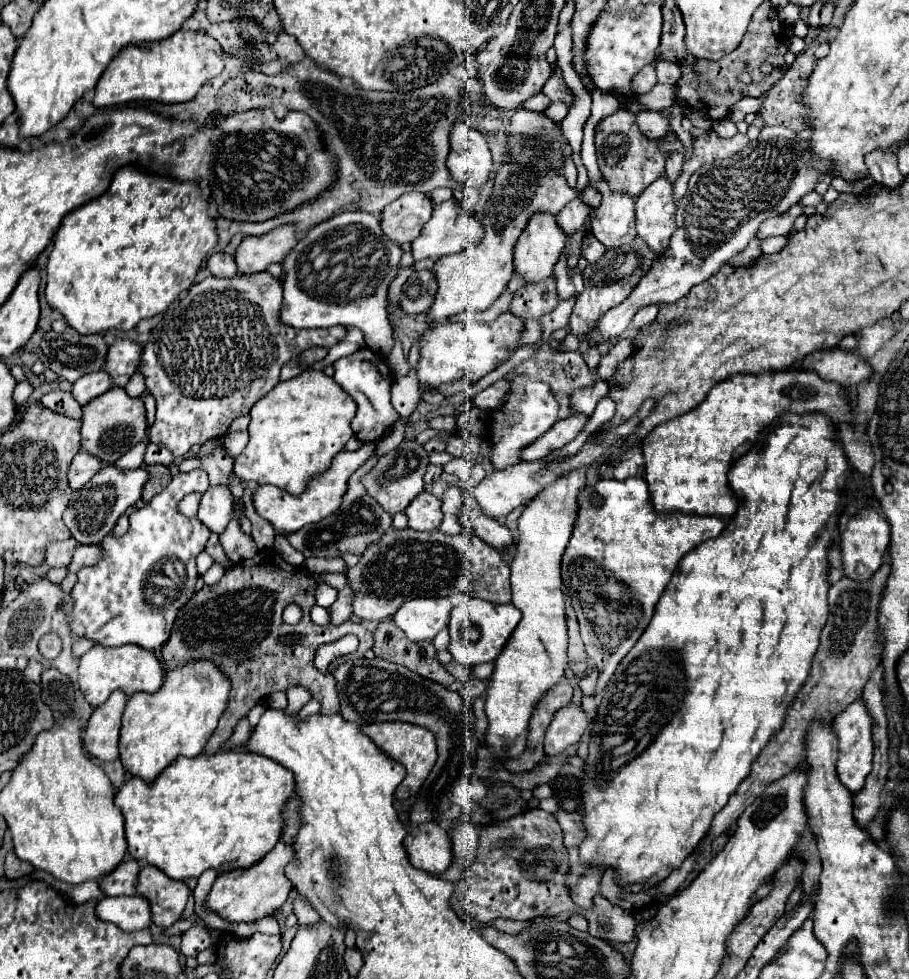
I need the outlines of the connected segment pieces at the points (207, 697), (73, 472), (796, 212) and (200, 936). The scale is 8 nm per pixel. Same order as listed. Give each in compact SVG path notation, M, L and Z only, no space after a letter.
M198 661L198 663L188 663L180 669L168 671L162 687L156 693L132 695L126 703L126 709L122 715L122 731L120 731L120 761L124 769L132 777L142 777L146 783L152 783L178 755L184 755L184 757L200 755L204 751L208 737L216 729L220 715L226 709L228 691L230 691L228 677L210 661Z
M78 451L68 467L68 485L72 485L74 491L84 487L88 483L88 479L92 479L92 475L100 469L100 465L102 463L98 461L98 457L92 457L90 453Z
M794 205L786 213L780 213L780 217L770 217L768 221L764 221L764 225L760 225L756 239L766 239L774 235L790 235L792 225L800 215L802 215L802 205Z
M194 925L192 929L188 929L182 935L182 943L180 943L180 953L184 957L196 957L200 951L204 951L206 947L212 945L212 939L208 935L208 931L204 927Z

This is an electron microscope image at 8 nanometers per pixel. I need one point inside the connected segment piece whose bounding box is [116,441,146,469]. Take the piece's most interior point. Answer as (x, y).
(135, 458)

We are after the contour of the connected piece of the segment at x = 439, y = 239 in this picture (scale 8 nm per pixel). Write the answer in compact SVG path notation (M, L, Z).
M456 199L444 201L440 205L434 207L434 213L430 217L430 221L422 227L422 233L418 239L412 241L412 257L414 261L422 261L422 259L440 259L444 255L452 255L458 253L460 249L466 249L468 245L480 243L482 237L482 225L478 219L474 217L466 217L462 215L462 207Z

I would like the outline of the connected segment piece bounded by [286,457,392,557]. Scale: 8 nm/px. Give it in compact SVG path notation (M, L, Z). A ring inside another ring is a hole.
M370 457L360 469L356 469L356 473L352 473L352 477L348 479L348 491L344 493L344 501L340 509L332 513L332 517L306 525L298 533L286 535L286 539L294 549L298 549L304 557L334 557L334 555L340 557L346 551L362 555L370 543L380 541L380 537L392 527L392 517L380 505L376 505L376 501L372 501L372 497L366 493L364 485L360 483L360 477L368 473L376 465L376 461L378 457Z

